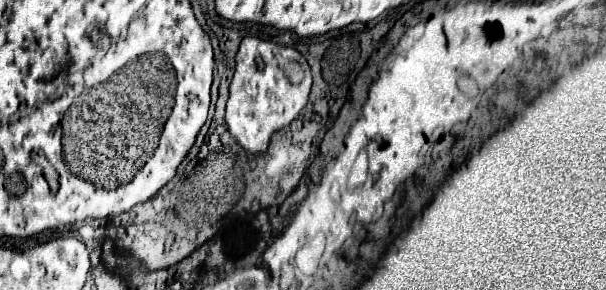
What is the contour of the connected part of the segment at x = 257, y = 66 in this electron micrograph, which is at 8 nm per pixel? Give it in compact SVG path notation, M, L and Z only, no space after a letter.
M243 38L237 52L235 76L229 86L227 128L235 142L249 154L261 156L267 152L271 136L289 126L305 108L311 90L311 70L307 60L293 48L283 48L261 38Z

